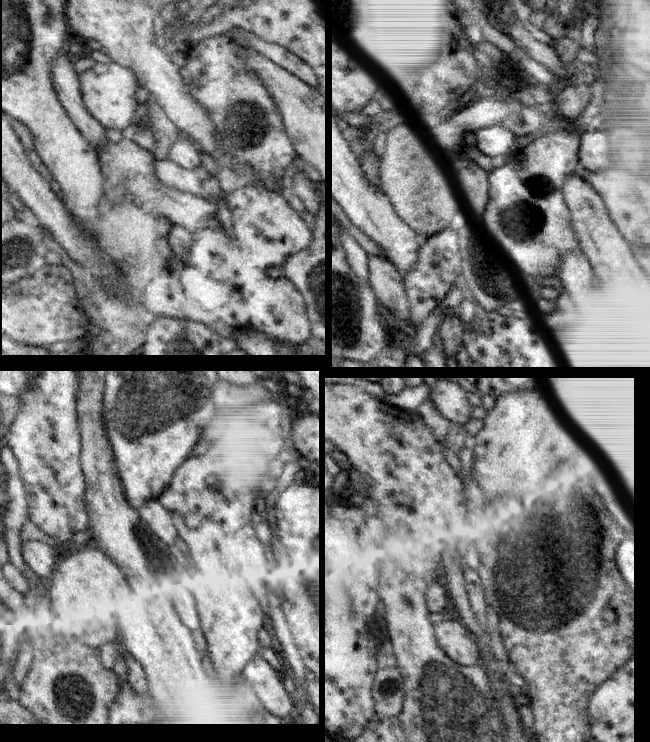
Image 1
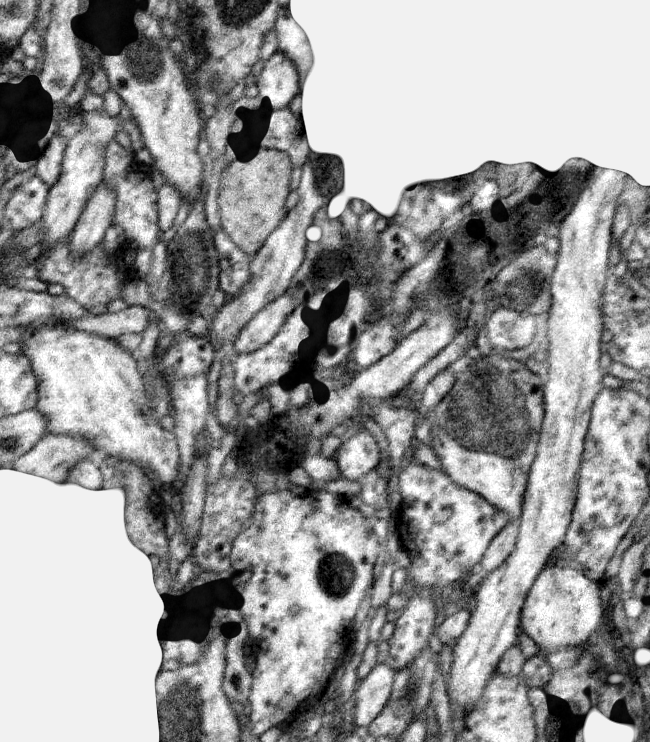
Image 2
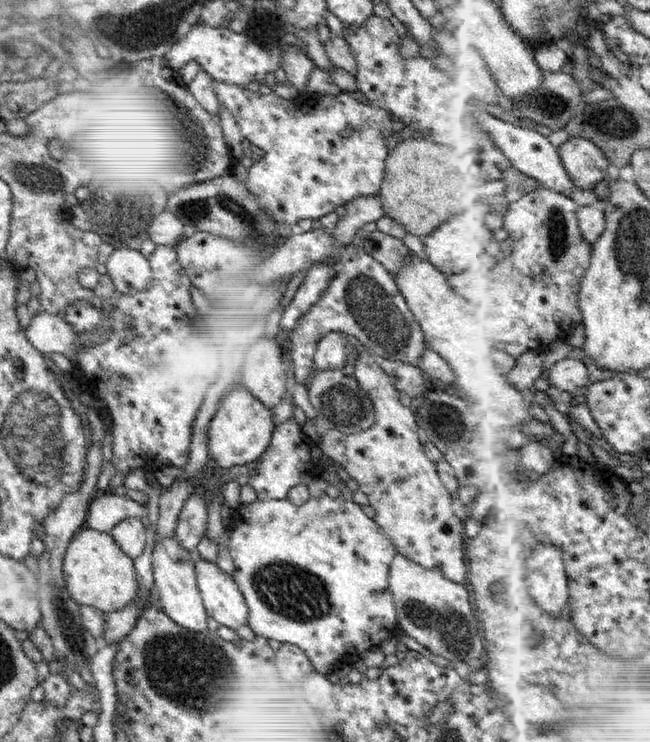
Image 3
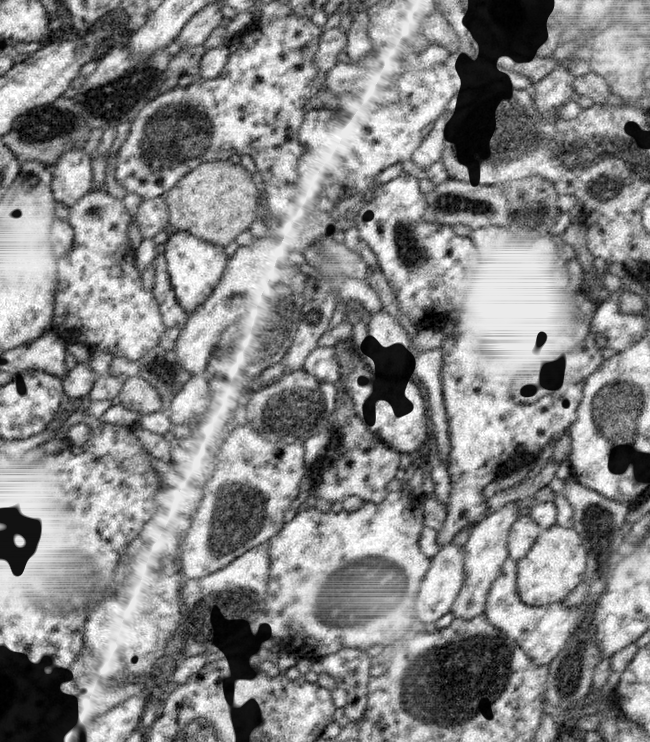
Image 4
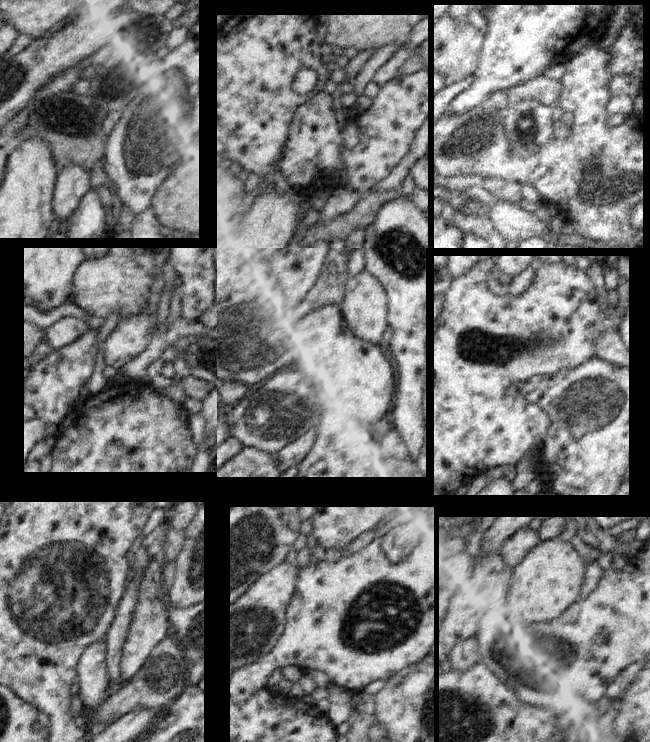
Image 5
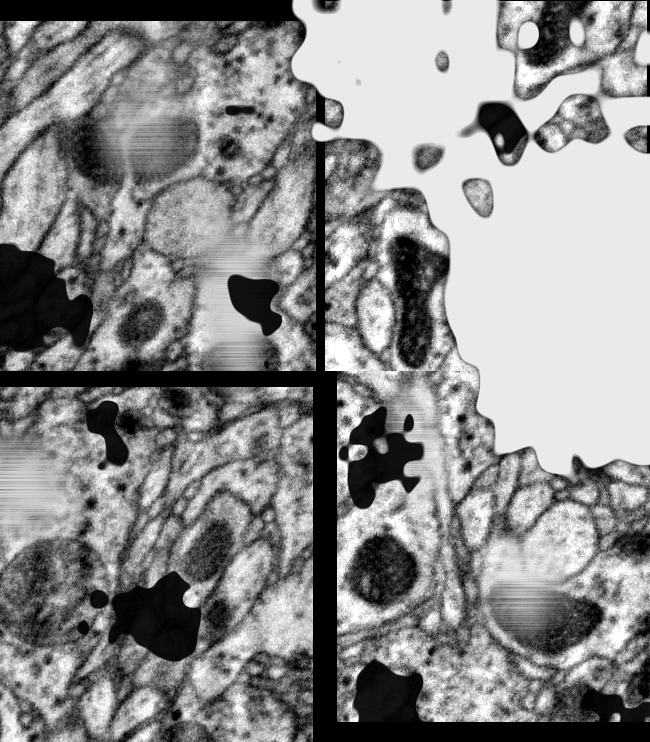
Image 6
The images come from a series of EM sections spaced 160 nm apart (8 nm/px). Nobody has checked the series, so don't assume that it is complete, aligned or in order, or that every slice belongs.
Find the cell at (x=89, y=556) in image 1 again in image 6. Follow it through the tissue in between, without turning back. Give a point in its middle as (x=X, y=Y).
(x=561, y=545)

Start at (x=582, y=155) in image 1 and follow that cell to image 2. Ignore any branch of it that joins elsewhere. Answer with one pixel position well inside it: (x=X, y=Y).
(x=49, y=168)

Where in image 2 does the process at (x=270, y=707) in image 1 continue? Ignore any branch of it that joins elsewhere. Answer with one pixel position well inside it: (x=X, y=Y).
(x=372, y=694)

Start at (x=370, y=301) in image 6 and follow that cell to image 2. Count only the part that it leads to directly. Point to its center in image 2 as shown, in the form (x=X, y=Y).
(x=359, y=455)

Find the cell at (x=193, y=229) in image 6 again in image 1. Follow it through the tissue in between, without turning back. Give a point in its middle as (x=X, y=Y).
(x=419, y=171)

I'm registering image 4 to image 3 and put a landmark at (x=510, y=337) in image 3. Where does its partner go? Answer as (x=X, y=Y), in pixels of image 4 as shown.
(x=134, y=335)

